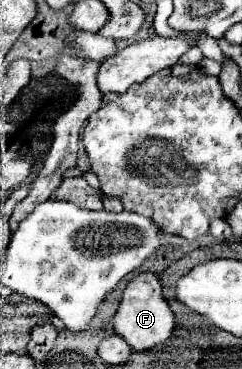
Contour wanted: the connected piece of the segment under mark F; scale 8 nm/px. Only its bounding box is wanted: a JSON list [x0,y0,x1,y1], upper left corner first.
[113,273,175,351]

